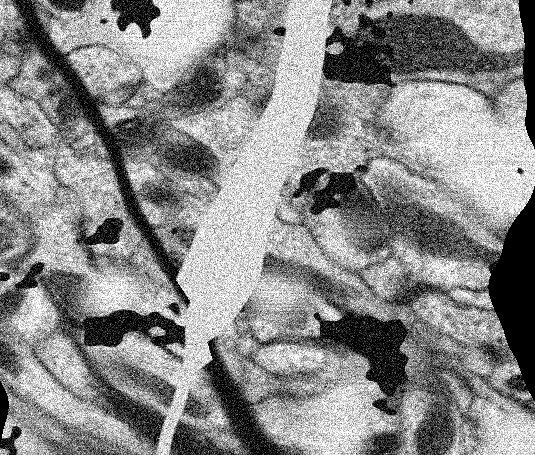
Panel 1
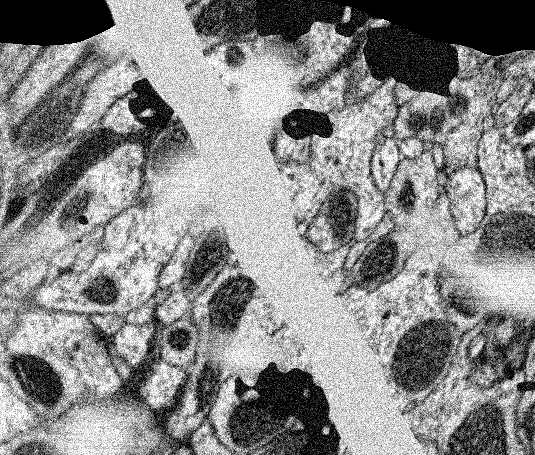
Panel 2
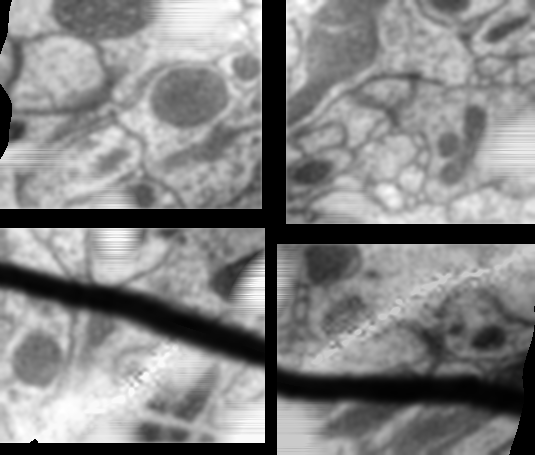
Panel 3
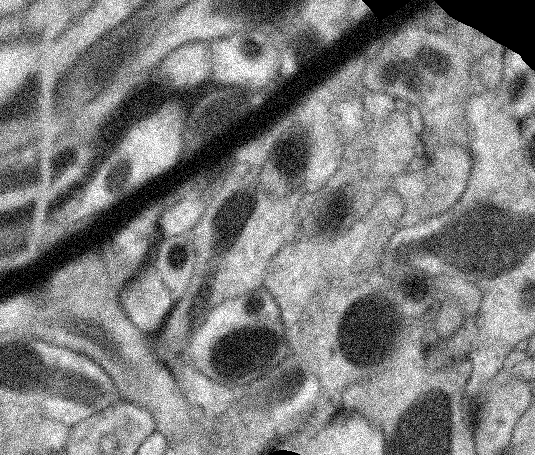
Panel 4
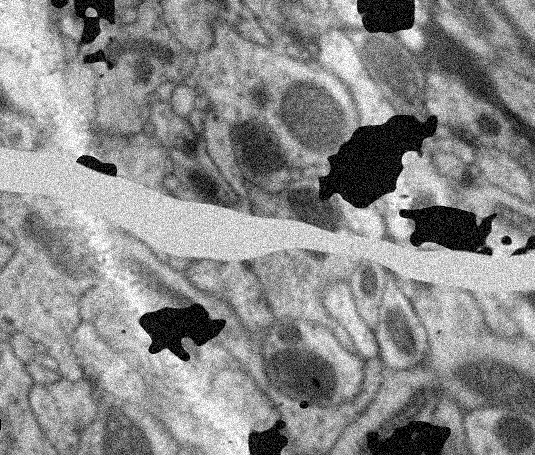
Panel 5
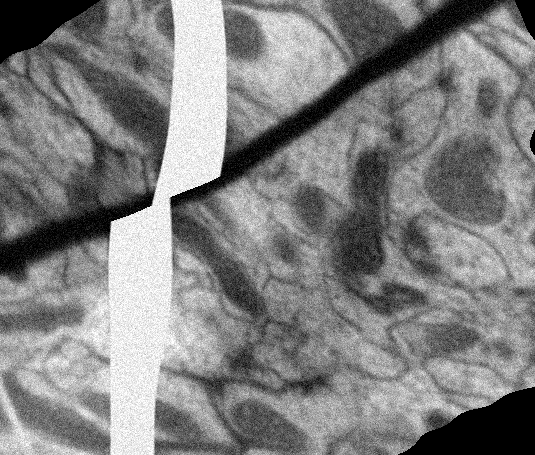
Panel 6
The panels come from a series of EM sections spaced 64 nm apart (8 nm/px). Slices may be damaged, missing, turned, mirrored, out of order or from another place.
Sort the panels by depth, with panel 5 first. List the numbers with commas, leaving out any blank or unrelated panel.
5, 3, 4, 2, 1, 6

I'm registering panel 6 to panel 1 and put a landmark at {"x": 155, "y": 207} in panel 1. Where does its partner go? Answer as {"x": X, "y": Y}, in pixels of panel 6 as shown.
{"x": 284, "y": 262}

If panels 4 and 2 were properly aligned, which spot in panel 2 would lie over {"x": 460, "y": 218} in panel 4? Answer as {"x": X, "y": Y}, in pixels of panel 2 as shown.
{"x": 494, "y": 229}

